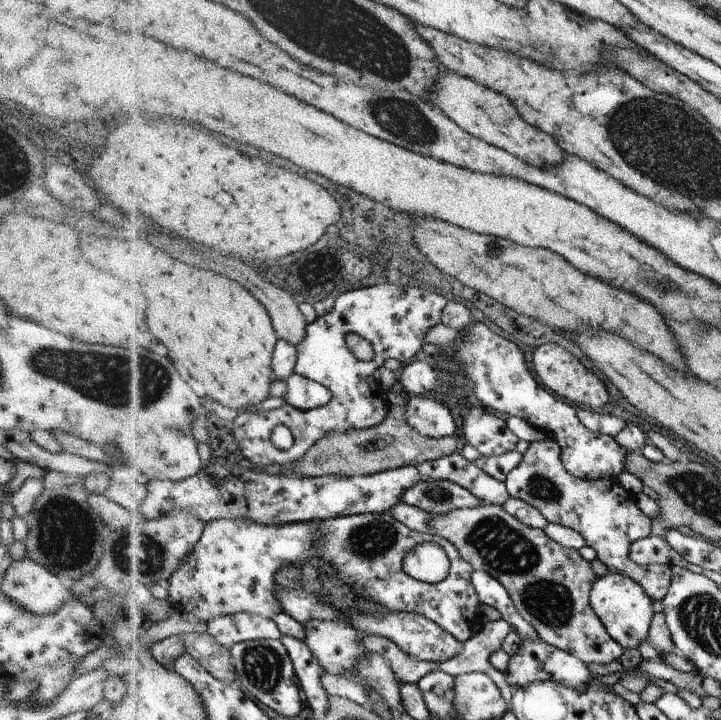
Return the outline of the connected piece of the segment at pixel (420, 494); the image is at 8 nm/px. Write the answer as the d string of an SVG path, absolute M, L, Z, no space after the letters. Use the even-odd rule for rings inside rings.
M420 480L406 488L402 500L428 514L449 514L458 508L476 508L482 502L473 491L450 480Z

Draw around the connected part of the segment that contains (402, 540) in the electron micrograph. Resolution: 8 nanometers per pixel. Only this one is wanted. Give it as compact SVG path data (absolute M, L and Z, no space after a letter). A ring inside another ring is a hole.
M390 513L350 515L336 517L325 521L286 524L286 526L266 526L258 522L246 522L236 519L214 519L207 523L206 530L198 546L190 554L188 562L170 578L164 594L170 608L182 608L195 614L201 621L209 623L214 618L250 613L274 619L284 612L282 602L278 600L278 572L288 566L304 567L310 560L324 558L326 572L330 576L340 576L348 586L352 586L364 598L376 602L383 610L404 611L418 614L436 622L444 632L454 636L458 642L464 643L472 634L474 628L480 628L480 620L474 616L476 606L480 604L476 598L477 590L472 588L472 566L461 552L449 541L430 533L420 533L410 530L405 523L398 522ZM423 542L437 544L445 550L452 563L448 576L439 583L424 583L418 579L410 579L404 575L404 560L410 552Z

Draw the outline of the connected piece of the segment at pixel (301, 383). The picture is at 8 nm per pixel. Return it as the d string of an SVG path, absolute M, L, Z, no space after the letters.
M296 372L287 380L285 397L294 408L307 411L330 404L333 392L320 381Z

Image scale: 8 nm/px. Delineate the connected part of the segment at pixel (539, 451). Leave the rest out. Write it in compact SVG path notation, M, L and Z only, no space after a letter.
M550 438L532 442L522 462L508 474L505 486L512 498L538 508L548 523L570 527L582 534L586 545L596 550L597 558L610 571L625 574L641 583L653 600L662 600L672 584L672 567L666 564L640 566L629 556L634 541L652 534L653 522L637 505L636 494L623 489L618 479L581 479L565 469L561 446Z

